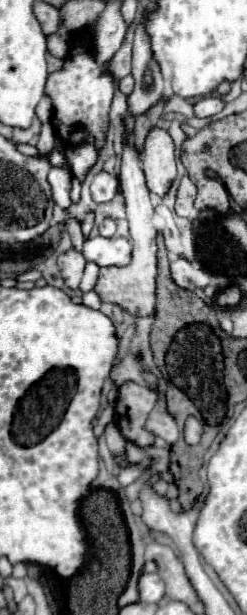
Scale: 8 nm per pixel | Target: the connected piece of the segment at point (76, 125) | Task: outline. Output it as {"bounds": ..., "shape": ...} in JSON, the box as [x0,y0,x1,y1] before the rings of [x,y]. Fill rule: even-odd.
{"bounds":[45,32,115,150],"shape":[[[87,32],[71,34],[69,52],[63,60],[63,68],[49,74],[45,94],[53,102],[51,124],[57,132],[59,142],[67,148],[75,148],[87,142],[101,150],[109,130],[109,108],[115,94],[115,78],[109,70],[109,62],[97,62],[91,38],[85,34]]]}

